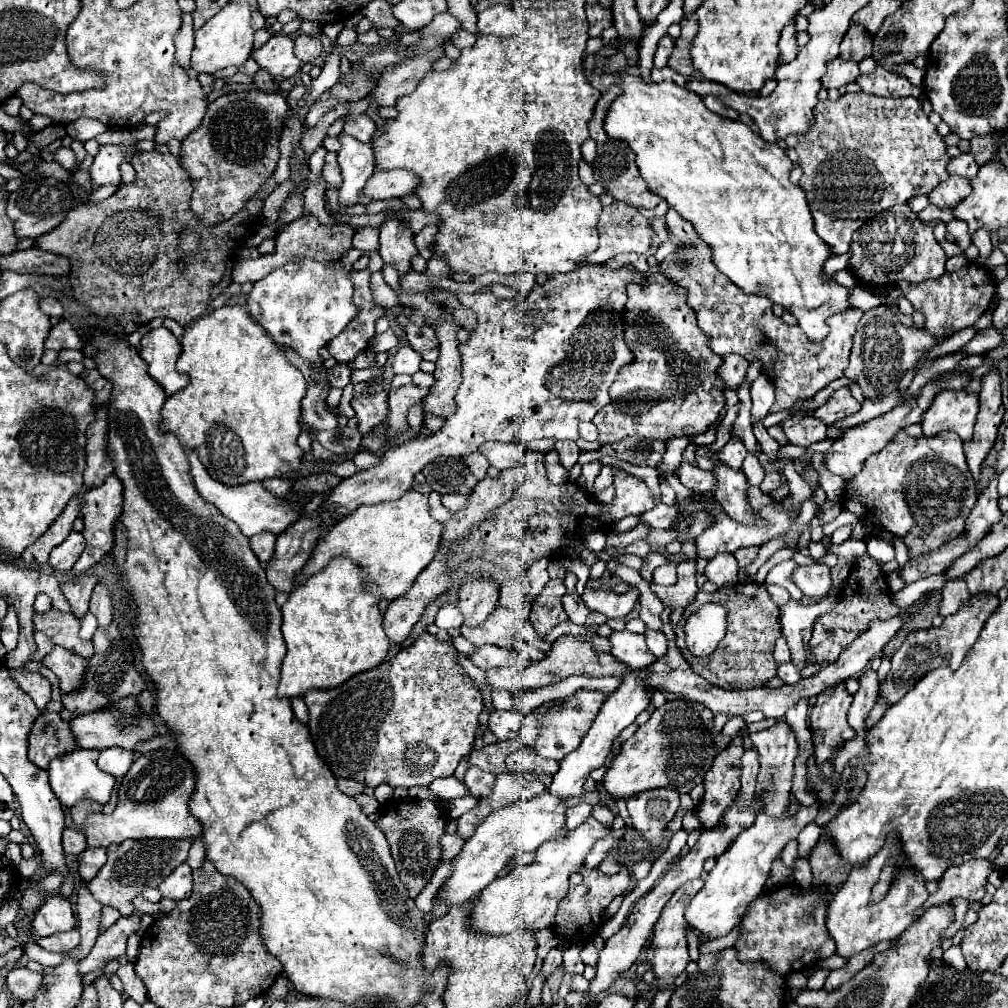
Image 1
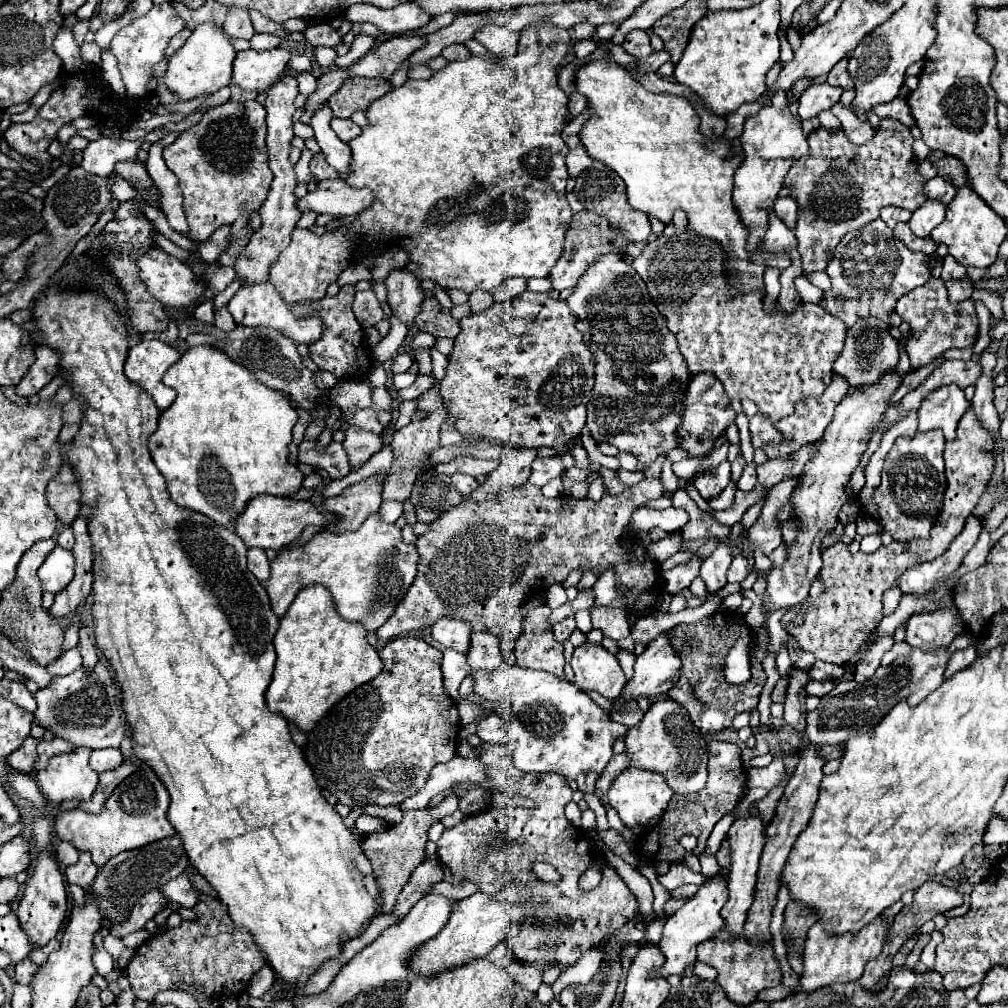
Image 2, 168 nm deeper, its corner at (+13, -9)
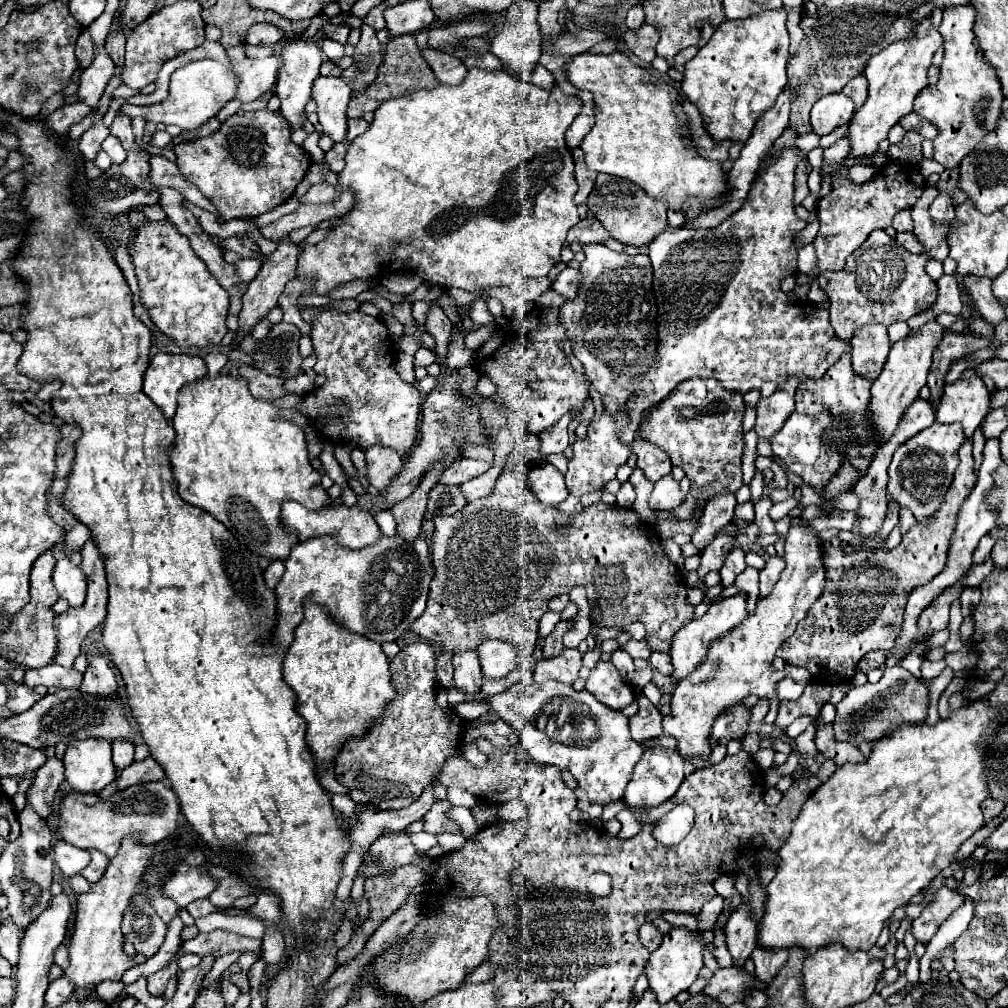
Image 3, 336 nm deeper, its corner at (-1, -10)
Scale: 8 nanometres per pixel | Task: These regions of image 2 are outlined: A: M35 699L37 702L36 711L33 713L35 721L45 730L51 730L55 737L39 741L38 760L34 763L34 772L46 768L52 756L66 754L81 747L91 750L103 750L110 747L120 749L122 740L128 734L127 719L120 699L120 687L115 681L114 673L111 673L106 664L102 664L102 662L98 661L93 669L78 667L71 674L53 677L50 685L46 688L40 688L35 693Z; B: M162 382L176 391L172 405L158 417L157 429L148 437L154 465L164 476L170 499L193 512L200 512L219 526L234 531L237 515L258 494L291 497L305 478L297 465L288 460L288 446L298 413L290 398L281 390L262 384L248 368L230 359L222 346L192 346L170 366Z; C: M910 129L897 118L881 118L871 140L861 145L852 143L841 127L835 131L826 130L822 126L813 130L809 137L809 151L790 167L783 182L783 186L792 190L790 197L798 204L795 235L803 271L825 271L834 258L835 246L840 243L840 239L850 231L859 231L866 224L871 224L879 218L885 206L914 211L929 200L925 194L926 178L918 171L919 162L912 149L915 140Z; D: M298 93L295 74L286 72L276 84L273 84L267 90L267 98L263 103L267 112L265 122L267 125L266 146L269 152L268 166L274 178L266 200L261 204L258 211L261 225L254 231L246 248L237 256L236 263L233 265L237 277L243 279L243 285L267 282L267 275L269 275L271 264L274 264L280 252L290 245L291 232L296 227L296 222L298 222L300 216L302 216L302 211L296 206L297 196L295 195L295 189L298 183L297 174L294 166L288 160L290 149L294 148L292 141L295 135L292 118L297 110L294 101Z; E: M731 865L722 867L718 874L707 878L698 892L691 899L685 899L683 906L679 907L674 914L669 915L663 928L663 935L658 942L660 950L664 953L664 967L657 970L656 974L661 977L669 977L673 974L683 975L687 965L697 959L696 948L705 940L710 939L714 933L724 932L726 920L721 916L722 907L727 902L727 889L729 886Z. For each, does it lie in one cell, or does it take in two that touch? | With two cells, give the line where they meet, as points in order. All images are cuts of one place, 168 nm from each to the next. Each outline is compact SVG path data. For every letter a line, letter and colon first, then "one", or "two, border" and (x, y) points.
A: two, border (55, 736), (57, 735), (75, 742), (80, 747)
B: one
C: one
D: one
E: one

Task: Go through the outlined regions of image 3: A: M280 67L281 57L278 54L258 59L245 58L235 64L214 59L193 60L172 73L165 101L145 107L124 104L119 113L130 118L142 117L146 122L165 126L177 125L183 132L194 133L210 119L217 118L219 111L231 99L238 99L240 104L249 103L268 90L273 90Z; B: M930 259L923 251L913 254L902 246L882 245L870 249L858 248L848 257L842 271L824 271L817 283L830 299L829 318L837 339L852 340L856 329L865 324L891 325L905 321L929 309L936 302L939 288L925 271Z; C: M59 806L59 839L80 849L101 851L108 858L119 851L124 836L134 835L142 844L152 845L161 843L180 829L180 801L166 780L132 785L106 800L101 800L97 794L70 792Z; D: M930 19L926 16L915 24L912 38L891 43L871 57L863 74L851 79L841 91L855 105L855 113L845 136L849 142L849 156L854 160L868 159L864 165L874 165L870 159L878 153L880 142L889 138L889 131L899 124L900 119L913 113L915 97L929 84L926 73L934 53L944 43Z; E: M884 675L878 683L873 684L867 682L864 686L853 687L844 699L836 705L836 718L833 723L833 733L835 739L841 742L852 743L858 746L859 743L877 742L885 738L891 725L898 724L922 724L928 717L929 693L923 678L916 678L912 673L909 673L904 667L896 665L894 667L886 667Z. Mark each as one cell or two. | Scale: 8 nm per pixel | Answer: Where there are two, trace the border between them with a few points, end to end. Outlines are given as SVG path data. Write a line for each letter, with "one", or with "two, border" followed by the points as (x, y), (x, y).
A: two, border (231, 64), (230, 70), (236, 78), (235, 97)
B: one
C: one
D: two, border (863, 73), (866, 80), (866, 97), (861, 105), (855, 108)
E: one

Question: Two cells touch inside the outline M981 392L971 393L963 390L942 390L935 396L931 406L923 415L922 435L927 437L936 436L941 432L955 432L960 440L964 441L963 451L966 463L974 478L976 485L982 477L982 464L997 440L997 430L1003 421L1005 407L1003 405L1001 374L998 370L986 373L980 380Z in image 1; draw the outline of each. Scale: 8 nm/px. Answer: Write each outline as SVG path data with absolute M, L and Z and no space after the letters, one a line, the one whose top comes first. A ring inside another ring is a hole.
M998 370L986 373L980 380L979 409L975 422L973 437L964 442L963 451L966 463L976 485L982 477L982 464L997 440L997 430L1003 421L1005 407L1003 405L1001 374Z
M942 390L935 396L923 415L922 435L936 436L941 432L955 432L967 442L973 437L979 399L977 393L963 390Z

